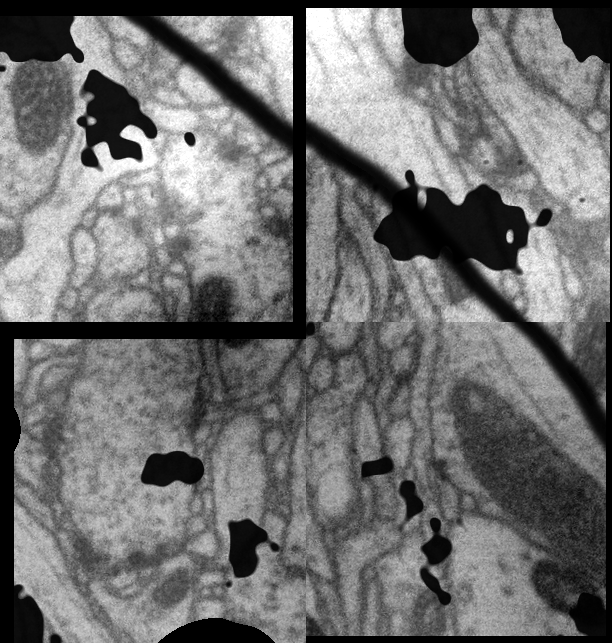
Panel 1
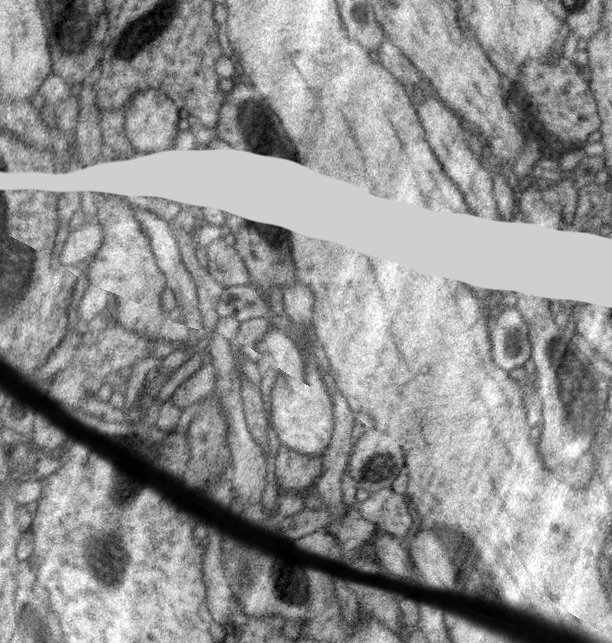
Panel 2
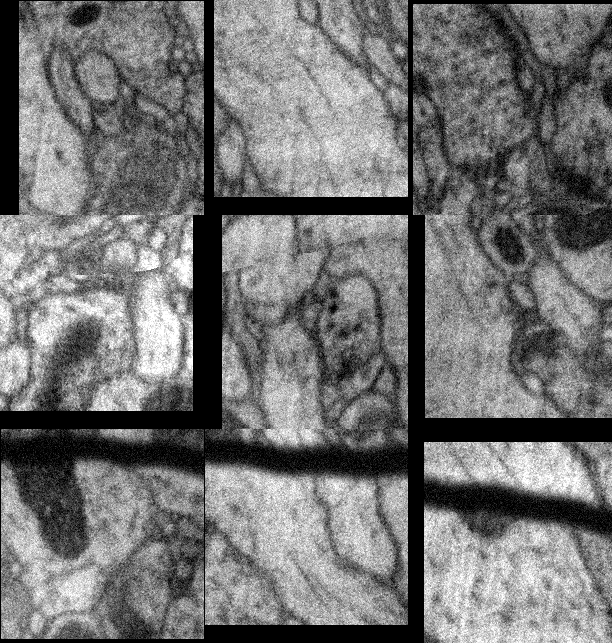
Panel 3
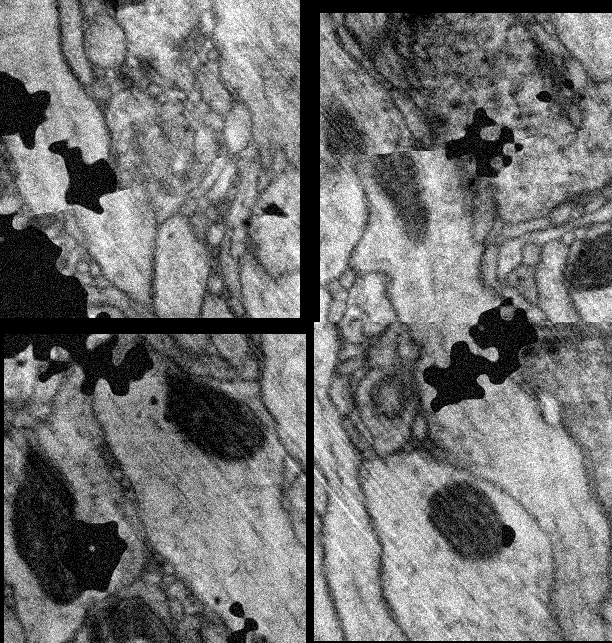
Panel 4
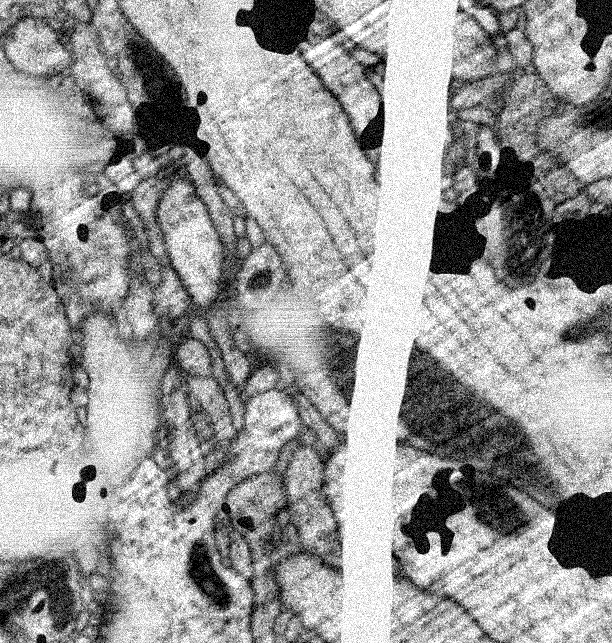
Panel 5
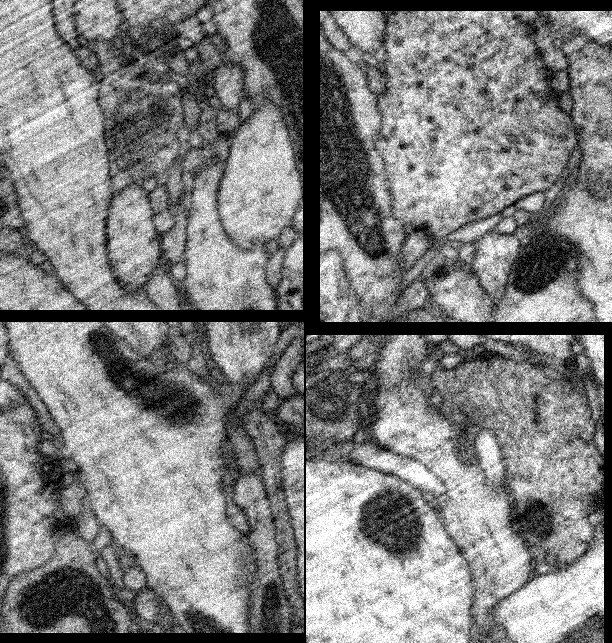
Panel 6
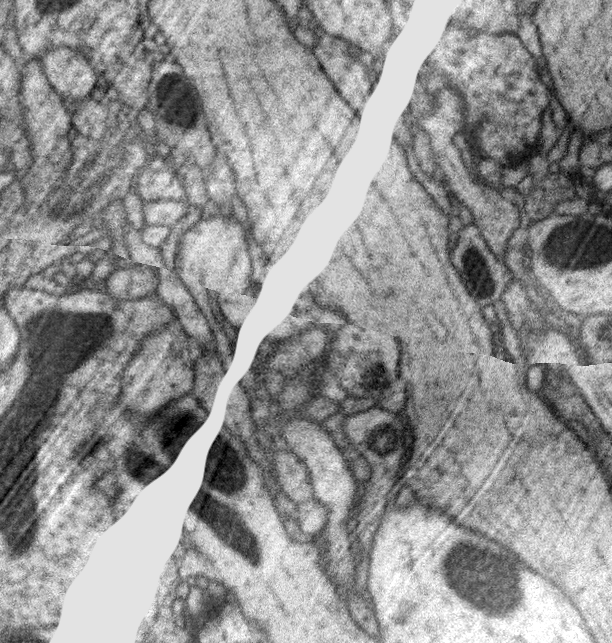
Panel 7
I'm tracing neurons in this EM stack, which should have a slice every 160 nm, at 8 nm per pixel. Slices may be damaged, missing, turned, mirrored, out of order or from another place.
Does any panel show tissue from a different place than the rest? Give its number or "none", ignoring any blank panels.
none

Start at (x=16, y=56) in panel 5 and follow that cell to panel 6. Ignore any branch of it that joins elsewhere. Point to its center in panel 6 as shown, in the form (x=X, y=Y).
(x=98, y=17)

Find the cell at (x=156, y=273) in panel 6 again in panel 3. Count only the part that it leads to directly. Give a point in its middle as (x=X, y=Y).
(x=231, y=379)

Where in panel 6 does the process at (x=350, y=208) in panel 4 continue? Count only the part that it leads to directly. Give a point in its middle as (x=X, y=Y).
(x=259, y=193)

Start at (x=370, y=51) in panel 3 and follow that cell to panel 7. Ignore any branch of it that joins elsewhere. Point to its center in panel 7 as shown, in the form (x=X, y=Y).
(x=497, y=220)

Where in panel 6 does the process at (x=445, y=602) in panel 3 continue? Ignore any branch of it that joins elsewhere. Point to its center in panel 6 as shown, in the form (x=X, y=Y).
(x=383, y=598)

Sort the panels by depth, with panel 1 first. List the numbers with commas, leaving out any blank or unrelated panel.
1, 5, 2, 7, 3, 4, 6

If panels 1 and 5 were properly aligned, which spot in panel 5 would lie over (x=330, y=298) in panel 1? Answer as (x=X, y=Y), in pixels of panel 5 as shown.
(x=181, y=262)

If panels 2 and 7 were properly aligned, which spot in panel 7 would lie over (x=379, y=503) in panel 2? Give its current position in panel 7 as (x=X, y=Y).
(x=364, y=427)

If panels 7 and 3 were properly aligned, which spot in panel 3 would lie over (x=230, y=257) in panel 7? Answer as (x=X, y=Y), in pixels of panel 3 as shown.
(x=292, y=269)

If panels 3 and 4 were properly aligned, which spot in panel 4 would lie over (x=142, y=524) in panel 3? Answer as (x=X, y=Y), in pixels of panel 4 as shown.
(x=142, y=573)

